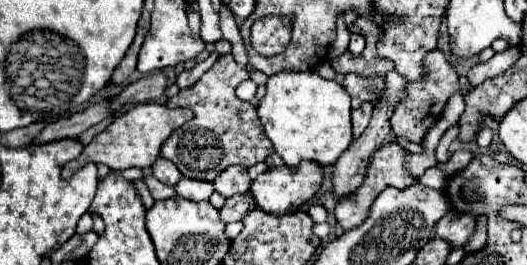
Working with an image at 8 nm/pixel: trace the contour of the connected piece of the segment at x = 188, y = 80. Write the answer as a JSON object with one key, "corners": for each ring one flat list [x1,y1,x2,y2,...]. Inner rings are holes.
{"corners":[[211,52,209,54,209,58,207,60,203,60,203,62,199,62,193,70,185,70,185,72,181,72,179,76,177,76,177,86,181,88,181,90,185,90,185,88,189,88,189,86,193,86,193,84,197,84,197,80,215,64,215,60,217,60,217,52]]}

